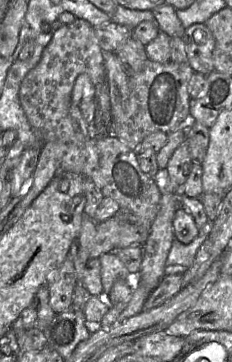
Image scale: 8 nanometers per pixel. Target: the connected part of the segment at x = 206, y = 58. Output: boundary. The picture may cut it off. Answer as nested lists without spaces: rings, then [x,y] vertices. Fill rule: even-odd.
[[[194,23],[185,29],[183,34],[187,62],[197,73],[205,76],[215,71],[213,50],[215,40],[205,23]]]

